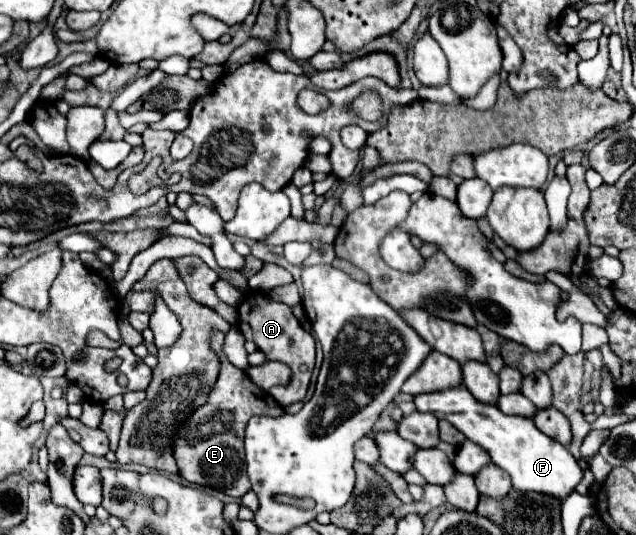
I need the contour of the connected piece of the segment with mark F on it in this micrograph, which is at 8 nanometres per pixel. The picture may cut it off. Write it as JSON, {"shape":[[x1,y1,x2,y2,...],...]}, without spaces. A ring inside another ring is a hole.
{"shape":[[463,385,441,393,421,393,415,397,415,405,421,413,433,413,437,419,447,419,469,441,481,445,491,455,491,461,511,475,513,489,517,489,519,493,545,493,549,497,565,501,583,479,583,469,569,453,569,449,545,437,533,425,533,419,505,415,493,405,477,403]]}

